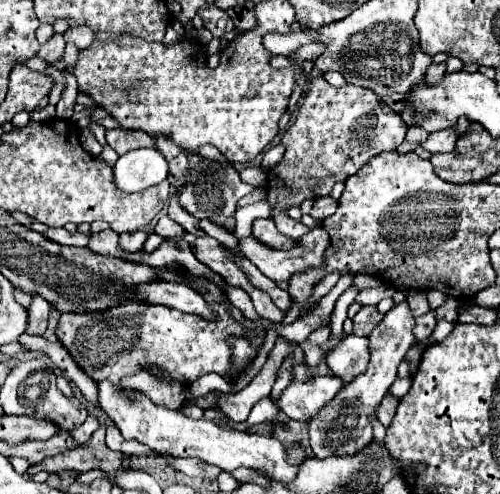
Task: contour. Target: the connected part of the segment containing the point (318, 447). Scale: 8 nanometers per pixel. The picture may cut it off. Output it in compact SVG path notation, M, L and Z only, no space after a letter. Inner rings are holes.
M407 303L395 305L383 321L369 335L369 353L371 361L365 375L353 379L347 387L343 387L335 399L325 405L311 421L309 421L309 443L315 457L331 457L331 455L351 455L367 447L373 439L371 421L375 419L377 405L383 395L389 391L393 381L397 379L397 367L403 361L407 349L415 343L411 333L415 321L407 307Z

